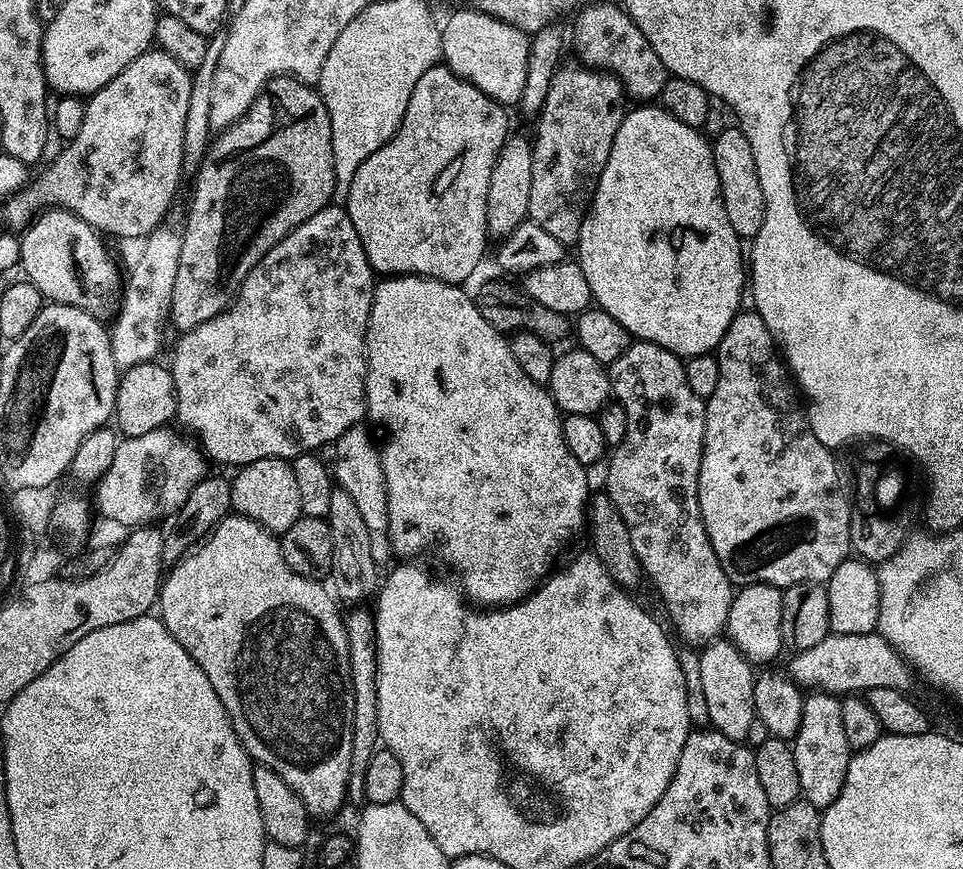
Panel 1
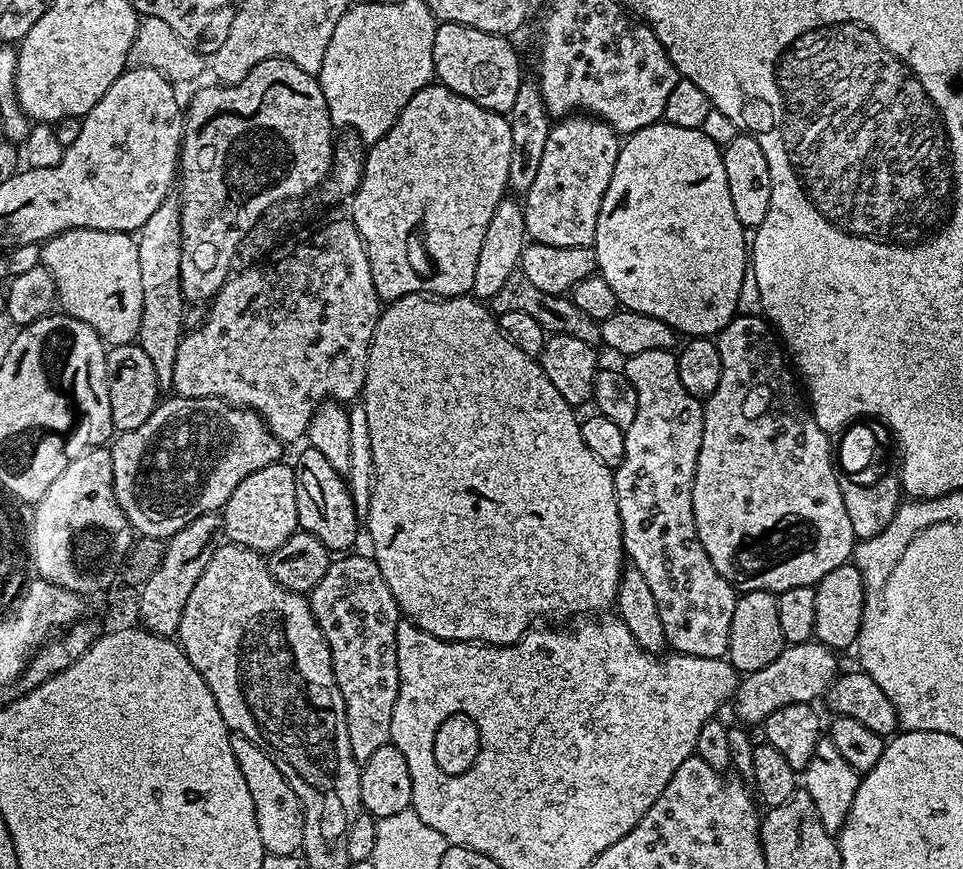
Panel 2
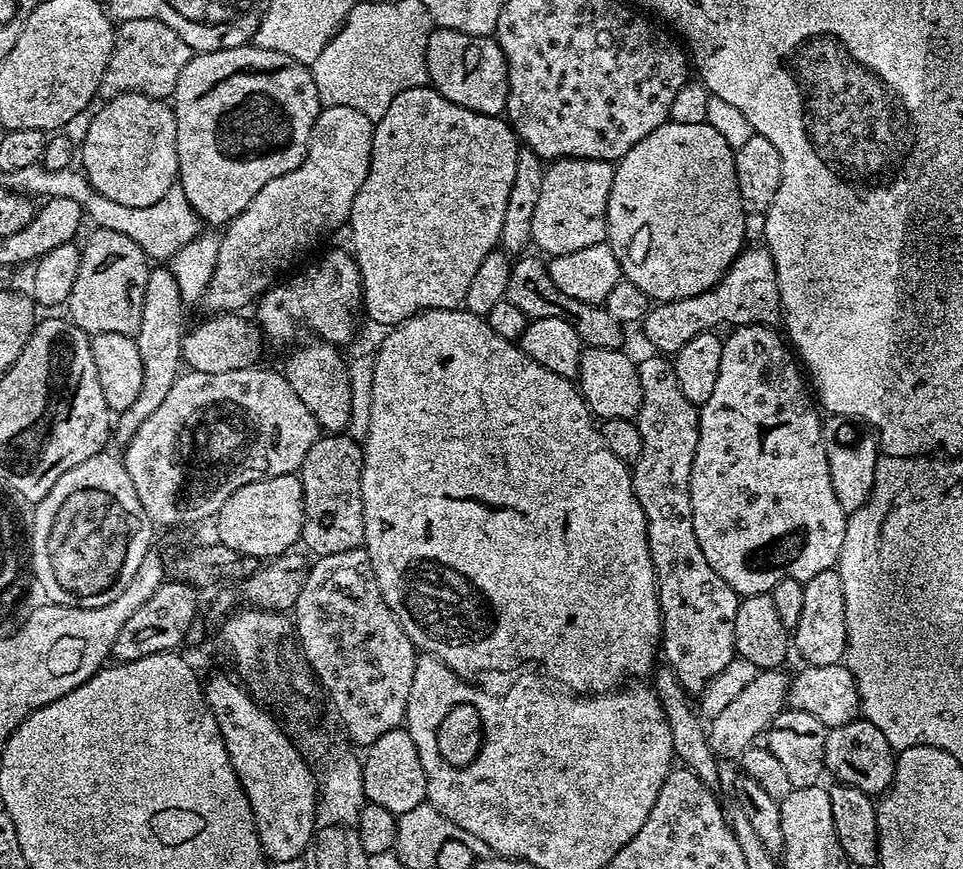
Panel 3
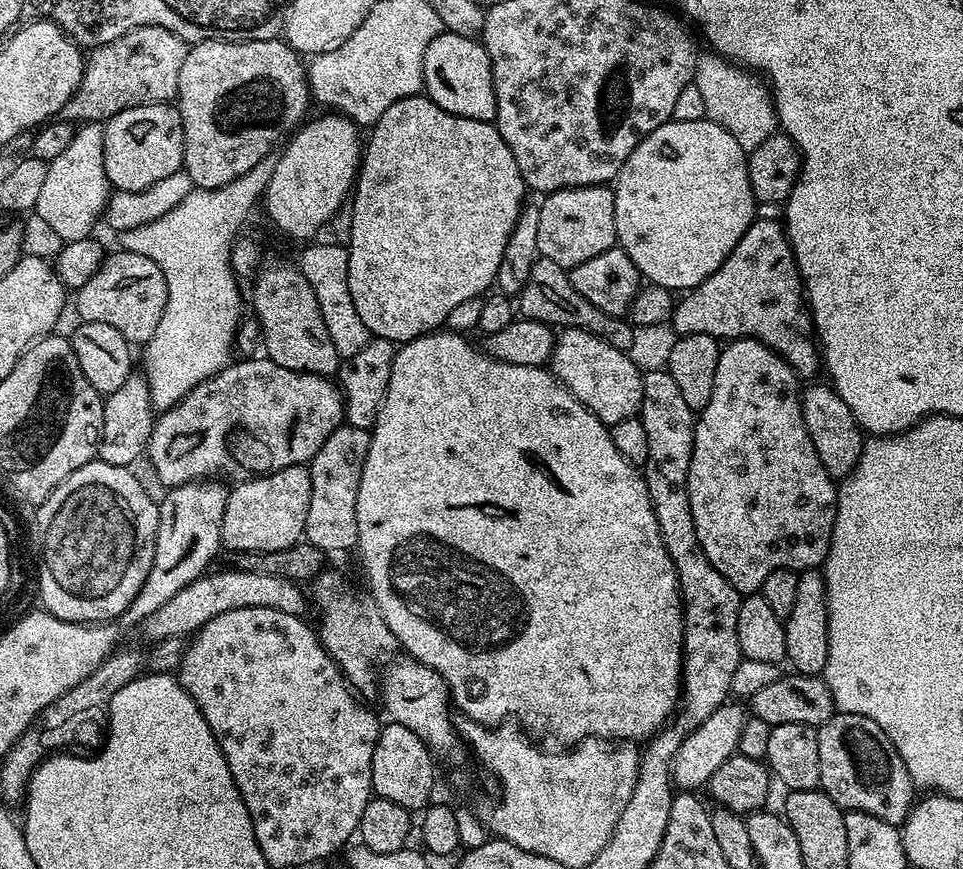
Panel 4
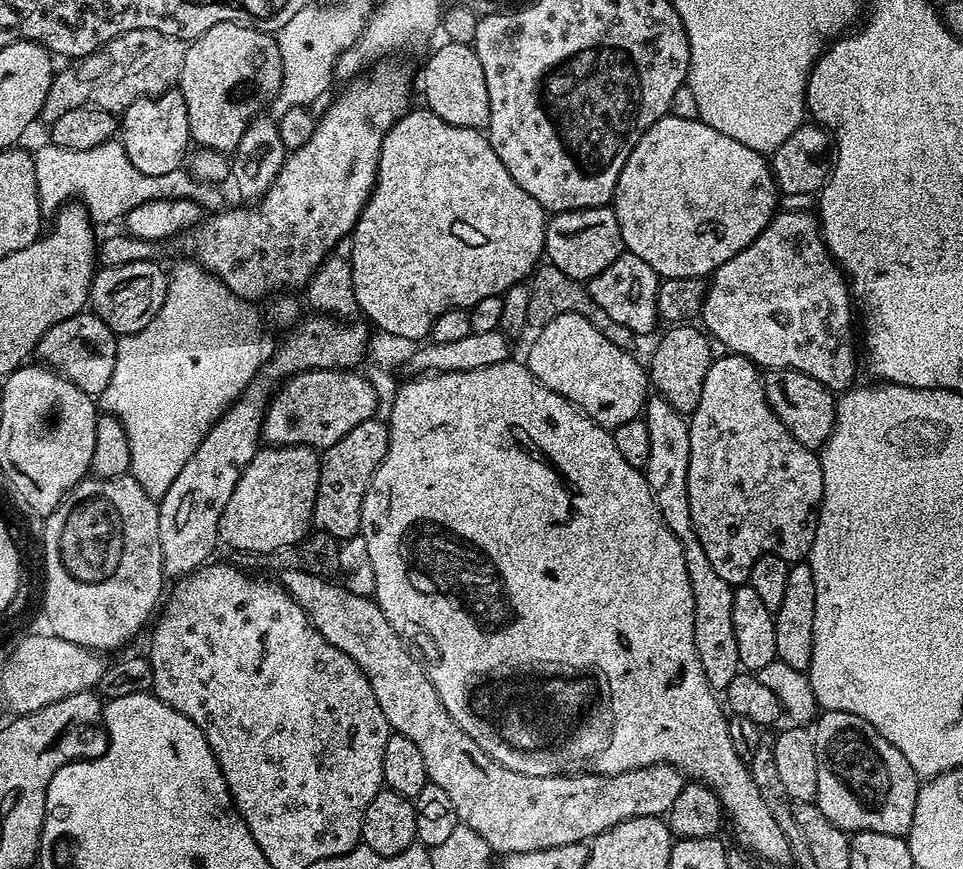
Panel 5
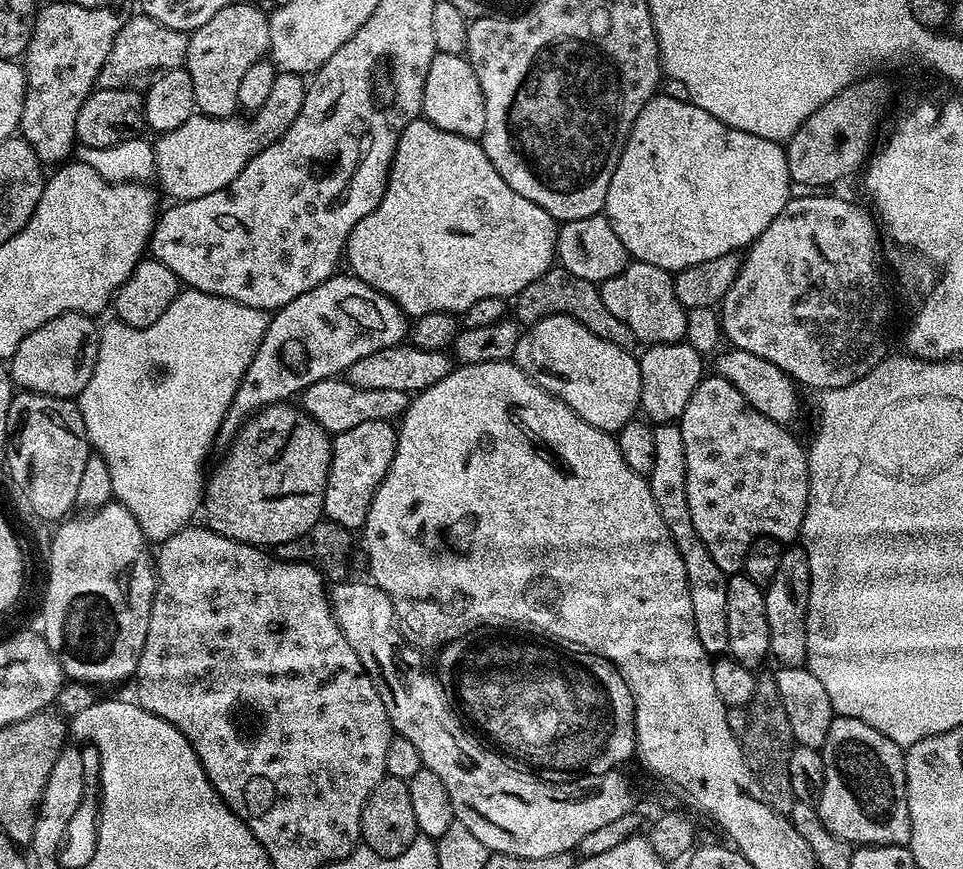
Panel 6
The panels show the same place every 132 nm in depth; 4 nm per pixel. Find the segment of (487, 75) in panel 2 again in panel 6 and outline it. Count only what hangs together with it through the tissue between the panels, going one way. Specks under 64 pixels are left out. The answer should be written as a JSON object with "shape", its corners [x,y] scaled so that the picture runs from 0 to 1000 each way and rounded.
{"shape":[[[454,60],[447,71],[440,100],[439,137],[467,154],[497,162],[505,150],[505,117],[496,85],[492,85],[485,63],[476,60]]]}

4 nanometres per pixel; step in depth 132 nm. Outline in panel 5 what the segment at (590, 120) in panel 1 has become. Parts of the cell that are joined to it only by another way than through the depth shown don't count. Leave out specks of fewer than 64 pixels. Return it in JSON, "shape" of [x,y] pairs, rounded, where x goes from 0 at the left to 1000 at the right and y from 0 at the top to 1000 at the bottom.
{"shape":[[[631,237],[576,245],[568,254],[565,265],[565,295],[568,303],[603,325],[616,322],[625,315],[625,311],[629,311],[629,306],[633,306],[633,301],[638,301],[638,297],[642,297],[647,289],[646,265],[642,260],[639,243]]]}

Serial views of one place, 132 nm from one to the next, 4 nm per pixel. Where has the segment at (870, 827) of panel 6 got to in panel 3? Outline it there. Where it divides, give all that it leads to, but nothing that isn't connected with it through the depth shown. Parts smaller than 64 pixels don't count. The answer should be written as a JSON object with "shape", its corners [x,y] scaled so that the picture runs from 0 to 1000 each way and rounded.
{"shape":[[[890,826],[887,831],[879,831],[879,835],[861,838],[858,845],[858,872],[856,883],[874,902],[882,902],[891,909],[910,918],[926,906],[926,896],[930,890],[930,870],[924,854],[920,854],[920,845],[912,840],[902,829]]]}

